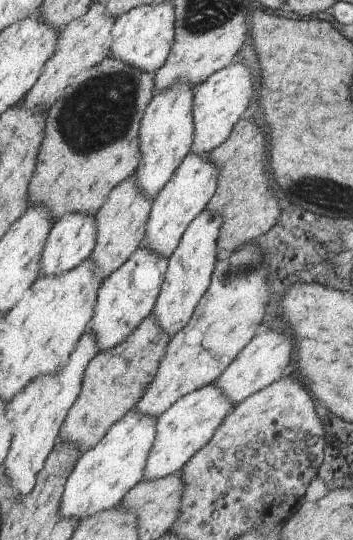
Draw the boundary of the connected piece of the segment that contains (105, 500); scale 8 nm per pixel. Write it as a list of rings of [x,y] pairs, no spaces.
[[[133,409],[119,420],[94,448],[86,450],[72,474],[64,491],[62,513],[66,518],[80,521],[119,506],[124,497],[144,478],[148,457],[155,447],[159,418]]]

